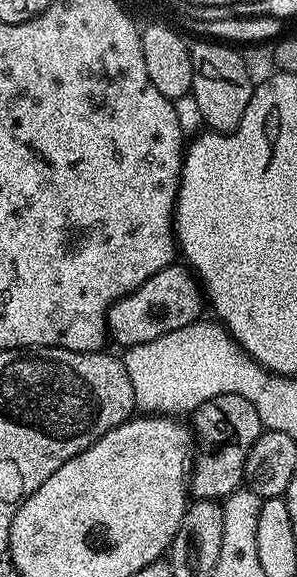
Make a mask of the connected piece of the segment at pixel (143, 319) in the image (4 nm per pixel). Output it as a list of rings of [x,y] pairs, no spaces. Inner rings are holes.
[[[172,264],[149,276],[145,284],[117,299],[107,309],[107,333],[110,341],[115,341],[120,348],[145,344],[157,340],[157,336],[165,336],[165,332],[177,332],[177,328],[200,321],[204,317],[203,306],[205,310],[205,291],[198,278],[186,265]]]

